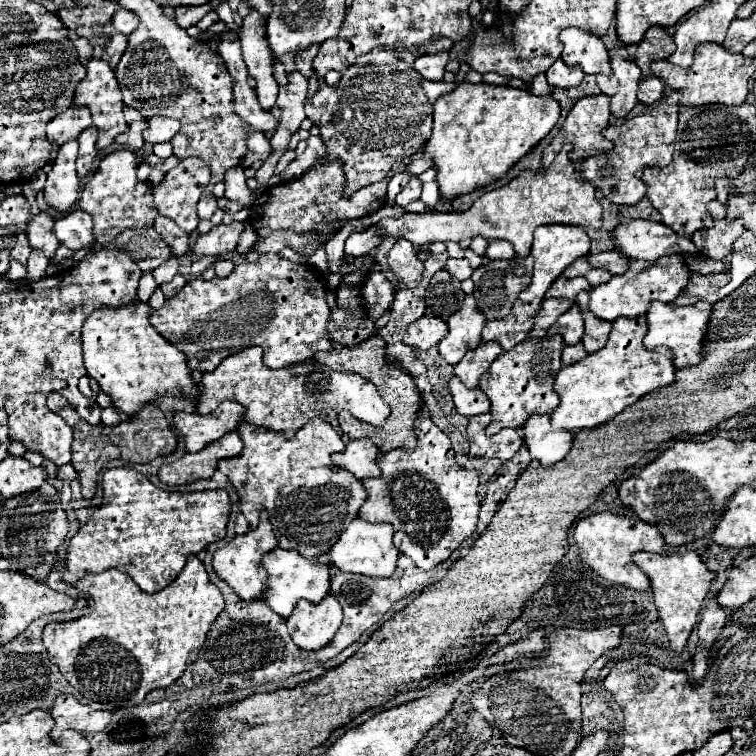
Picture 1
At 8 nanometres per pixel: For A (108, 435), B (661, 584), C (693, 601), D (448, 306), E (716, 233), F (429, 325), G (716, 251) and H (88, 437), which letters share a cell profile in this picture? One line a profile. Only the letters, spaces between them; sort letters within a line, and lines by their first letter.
A H
B C
D
E G
F

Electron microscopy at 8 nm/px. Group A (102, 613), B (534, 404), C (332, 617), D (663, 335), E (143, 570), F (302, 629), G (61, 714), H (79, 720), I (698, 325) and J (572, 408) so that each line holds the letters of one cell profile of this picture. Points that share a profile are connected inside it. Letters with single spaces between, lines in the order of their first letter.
A
B
C F
D I
E
G H
J

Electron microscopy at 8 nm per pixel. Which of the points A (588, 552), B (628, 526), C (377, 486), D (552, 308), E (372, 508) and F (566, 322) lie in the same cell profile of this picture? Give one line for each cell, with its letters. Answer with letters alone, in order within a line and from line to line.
A B
C E
D
F

